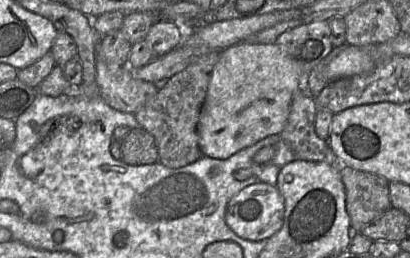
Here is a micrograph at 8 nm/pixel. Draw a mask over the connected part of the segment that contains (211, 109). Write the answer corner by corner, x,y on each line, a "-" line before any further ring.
242,42
222,50
211,73
198,123
201,154
227,159
267,136
279,135
304,74
299,63
276,43

